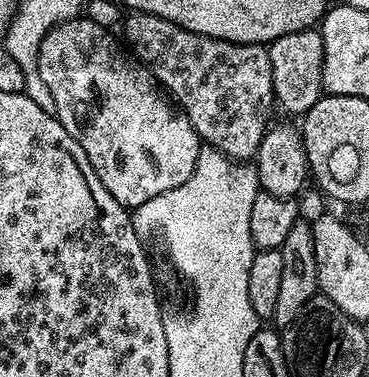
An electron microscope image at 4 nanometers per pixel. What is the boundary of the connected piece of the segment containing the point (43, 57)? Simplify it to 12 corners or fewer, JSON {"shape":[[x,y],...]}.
{"shape":[[103,25],[50,29],[54,115],[132,210],[203,141]]}

